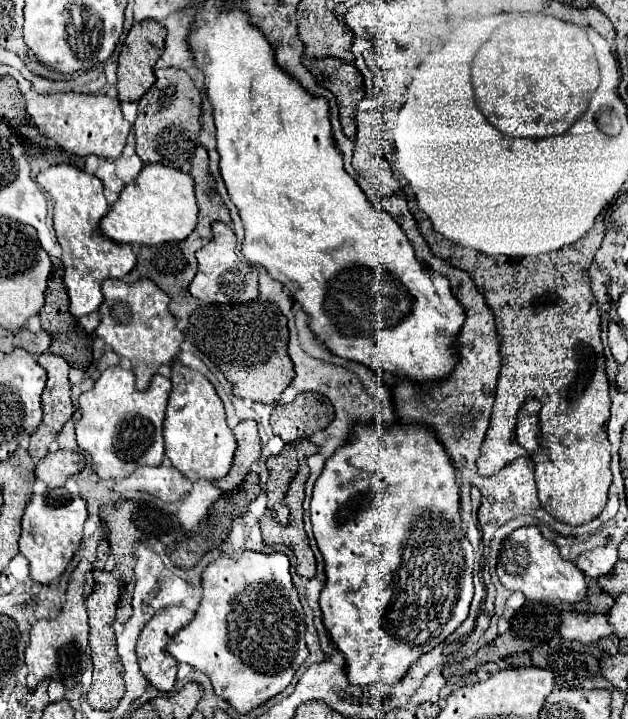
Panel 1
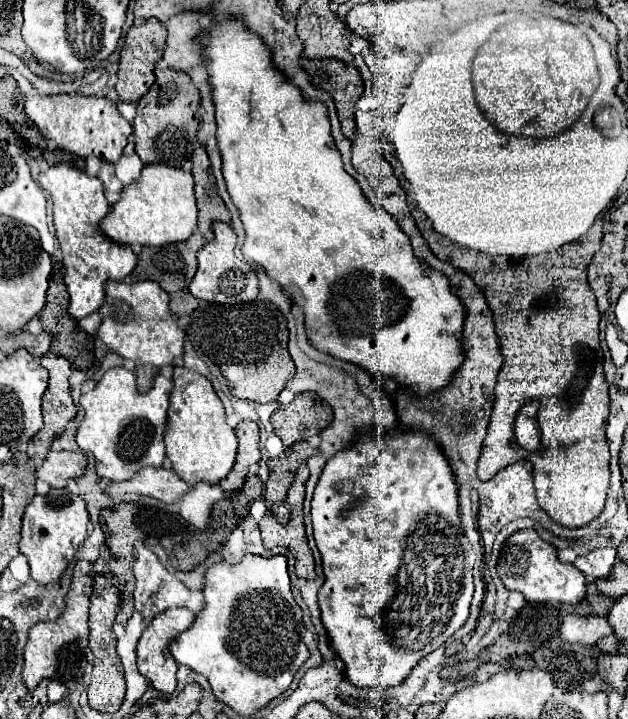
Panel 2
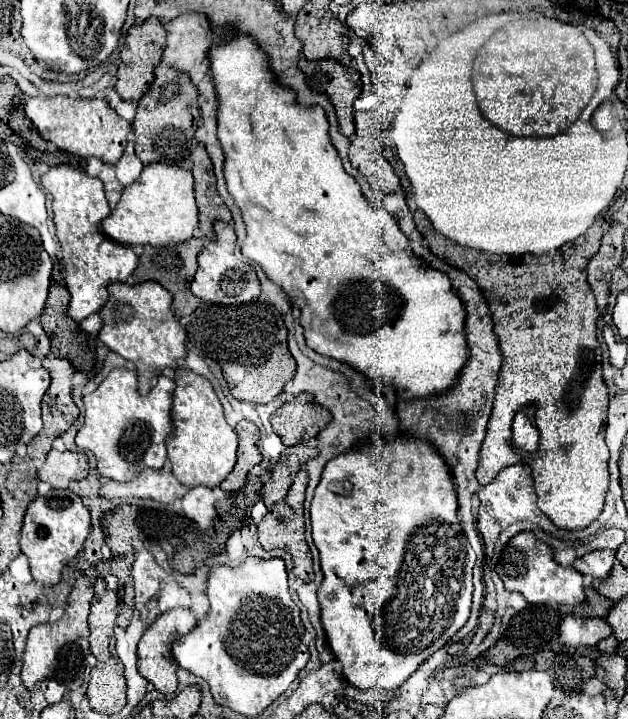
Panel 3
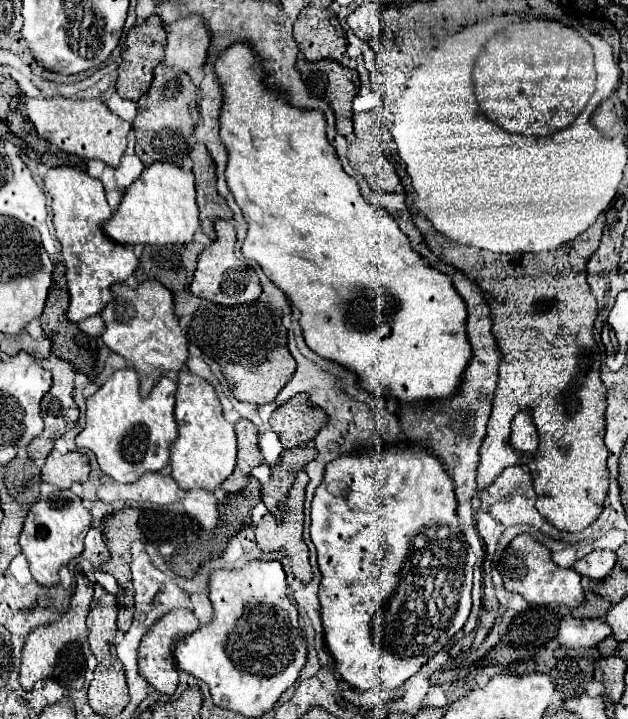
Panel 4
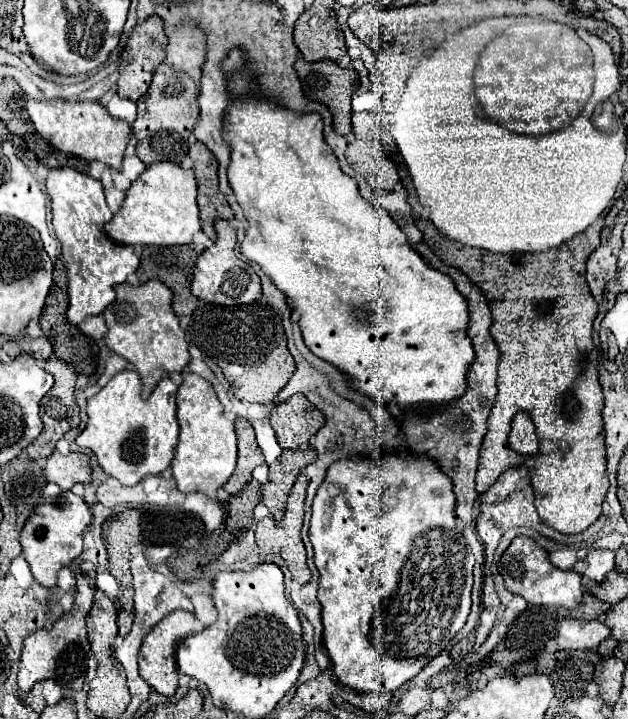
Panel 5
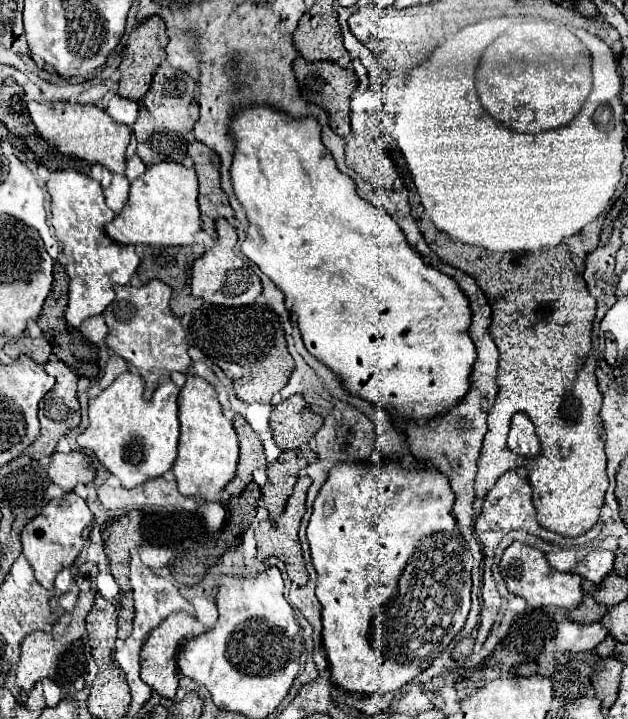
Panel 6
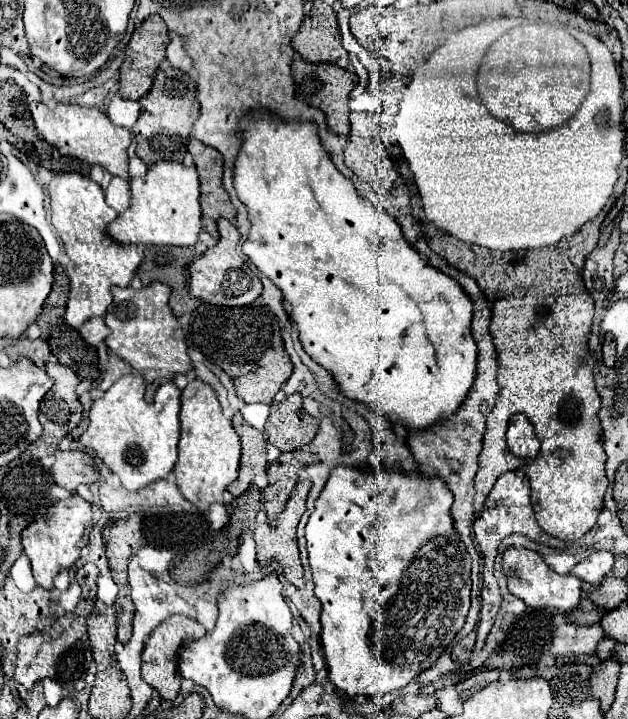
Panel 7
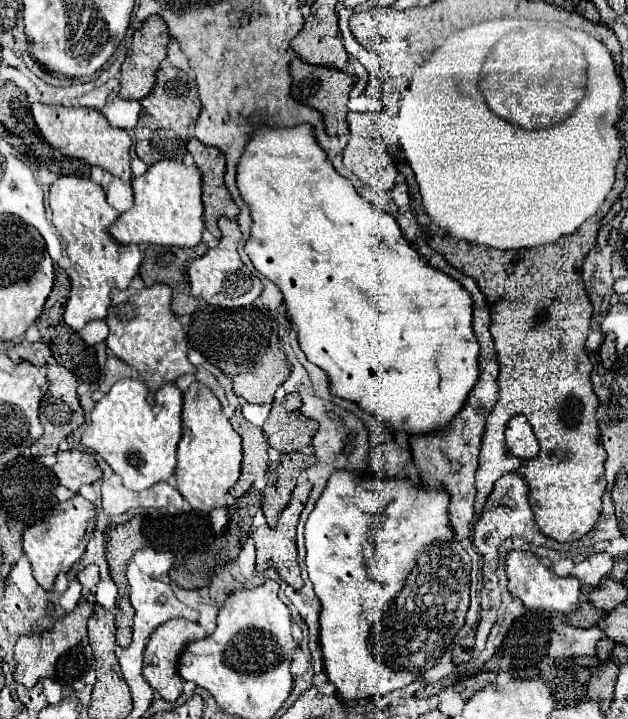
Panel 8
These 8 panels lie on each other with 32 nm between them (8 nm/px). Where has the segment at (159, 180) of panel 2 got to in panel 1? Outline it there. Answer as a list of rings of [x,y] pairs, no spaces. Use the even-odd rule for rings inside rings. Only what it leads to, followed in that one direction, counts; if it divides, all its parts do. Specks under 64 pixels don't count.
[[[146,164],[140,176],[124,186],[118,202],[100,220],[100,230],[122,244],[156,246],[164,242],[180,242],[196,228],[198,208],[194,198],[194,180],[190,174],[168,168],[164,164]]]

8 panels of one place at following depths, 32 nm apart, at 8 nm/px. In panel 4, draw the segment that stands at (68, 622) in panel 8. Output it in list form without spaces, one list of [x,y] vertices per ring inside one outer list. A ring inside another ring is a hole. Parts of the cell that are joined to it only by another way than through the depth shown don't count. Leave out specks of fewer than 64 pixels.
[[[76,574],[76,592],[72,596],[74,606],[62,614],[60,620],[56,620],[50,626],[40,626],[32,630],[24,642],[22,648],[22,664],[20,664],[20,686],[24,690],[32,690],[34,682],[52,678],[64,688],[80,688],[84,682],[86,674],[86,660],[90,656],[90,646],[88,646],[88,628],[86,628],[86,616],[92,604],[94,596],[94,584],[92,580],[84,574]]]

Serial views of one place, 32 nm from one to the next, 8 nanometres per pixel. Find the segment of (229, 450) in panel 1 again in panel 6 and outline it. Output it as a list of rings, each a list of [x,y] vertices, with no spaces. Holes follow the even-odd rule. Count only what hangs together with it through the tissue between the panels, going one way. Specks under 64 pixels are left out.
[[[188,376],[186,386],[180,390],[178,406],[180,406],[178,414],[180,442],[178,442],[178,458],[172,468],[178,490],[184,496],[196,496],[206,502],[218,502],[222,498],[224,486],[236,476],[240,450],[234,426],[230,420],[224,418],[214,388],[198,376]]]

